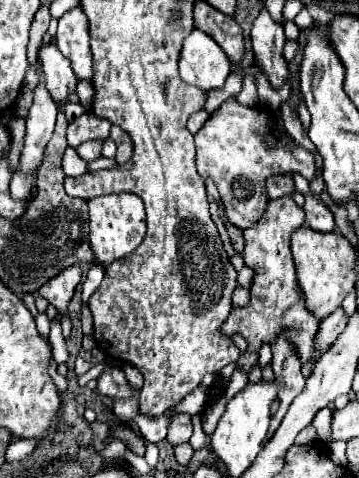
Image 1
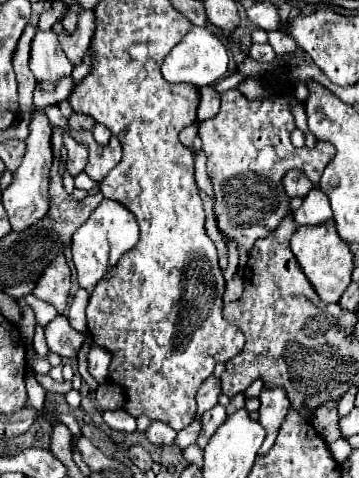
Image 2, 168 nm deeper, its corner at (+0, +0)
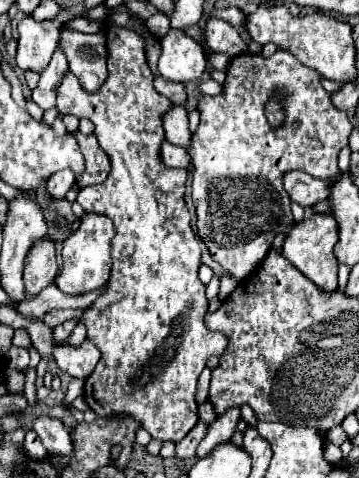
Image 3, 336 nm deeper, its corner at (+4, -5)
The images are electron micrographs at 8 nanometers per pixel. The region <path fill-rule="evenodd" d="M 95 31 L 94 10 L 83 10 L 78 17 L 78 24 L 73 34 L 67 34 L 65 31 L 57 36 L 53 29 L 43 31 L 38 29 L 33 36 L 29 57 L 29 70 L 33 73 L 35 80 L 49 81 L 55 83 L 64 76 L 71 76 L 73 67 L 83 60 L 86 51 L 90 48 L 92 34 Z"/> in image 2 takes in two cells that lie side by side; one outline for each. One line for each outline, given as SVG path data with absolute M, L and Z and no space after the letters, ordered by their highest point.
M83 10L78 17L78 24L73 34L65 31L58 35L63 52L73 66L83 60L86 51L90 48L92 34L95 31L94 10Z
M38 28L31 42L28 64L29 70L31 71L31 73L33 73L35 80L37 80L38 82L43 82L43 80L45 80L53 84L57 80L62 79L62 77L64 76L71 76L71 72L73 72L74 67L71 64L71 61L68 60L67 55L65 55L65 53L63 52L63 48L61 47L57 33L55 33L53 29L43 31L42 29Z

